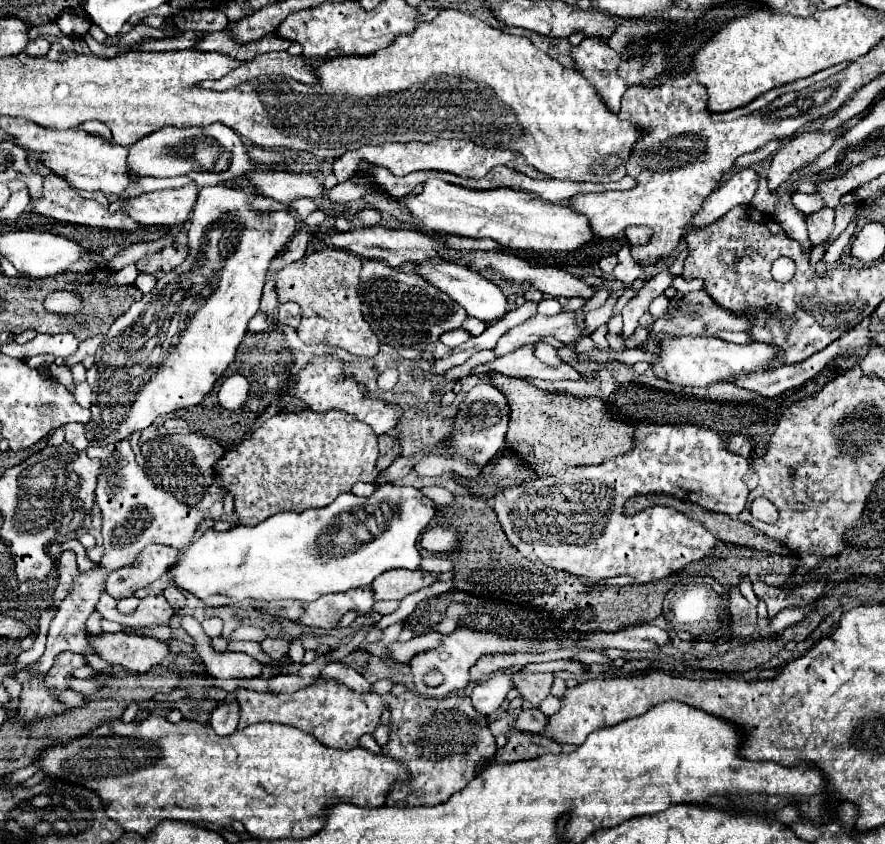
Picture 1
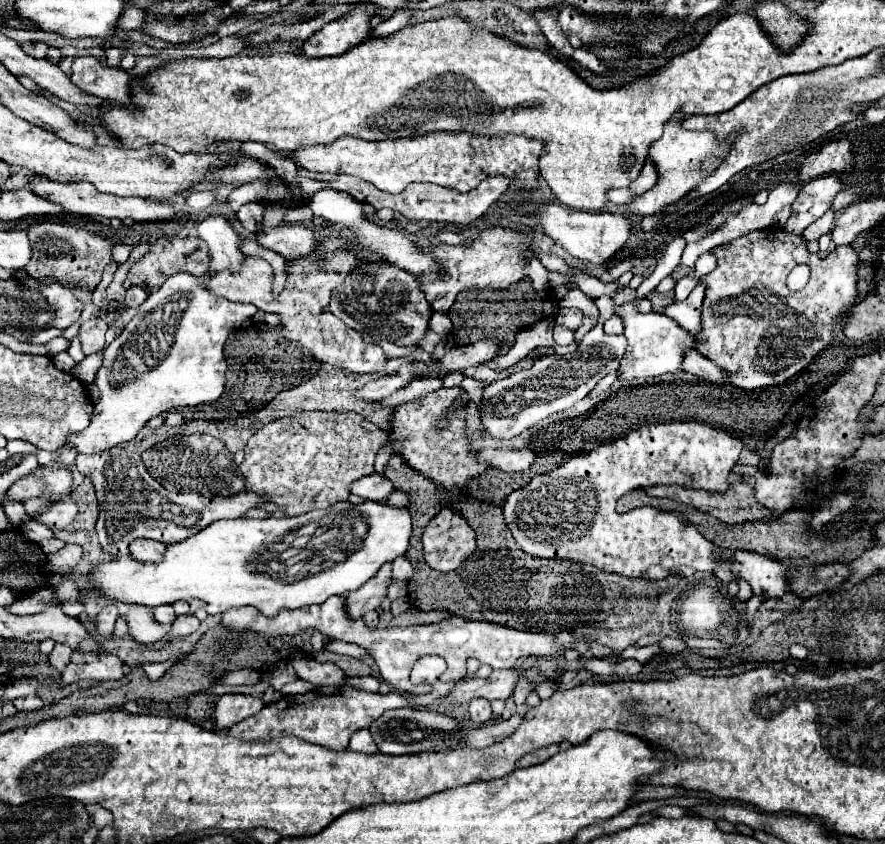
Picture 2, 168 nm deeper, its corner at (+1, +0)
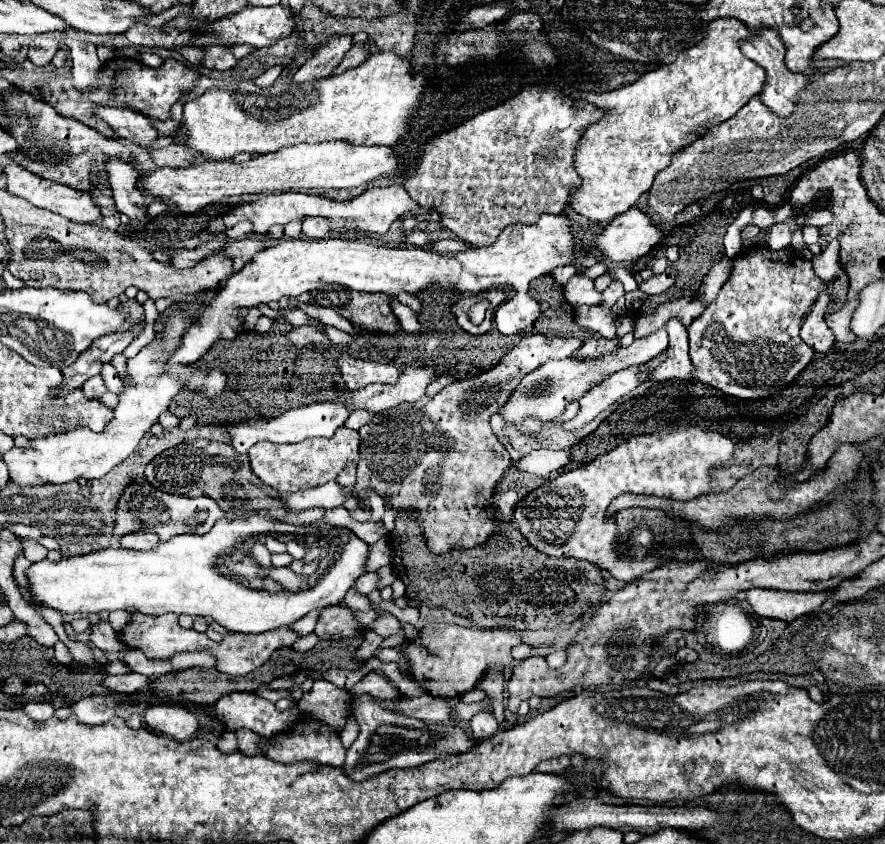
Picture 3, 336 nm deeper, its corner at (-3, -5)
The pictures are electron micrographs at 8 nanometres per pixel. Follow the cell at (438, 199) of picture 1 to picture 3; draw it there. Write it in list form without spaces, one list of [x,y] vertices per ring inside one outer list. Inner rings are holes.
[[[638,207],[618,215],[596,237],[596,249],[604,251],[610,261],[636,261],[644,257],[662,239],[658,223]]]

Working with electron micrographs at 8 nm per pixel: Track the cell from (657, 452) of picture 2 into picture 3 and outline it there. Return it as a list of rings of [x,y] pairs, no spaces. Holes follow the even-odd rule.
[[[678,425],[672,431],[640,435],[640,437],[634,437],[634,439],[622,443],[614,451],[604,453],[604,455],[580,465],[578,469],[562,473],[554,481],[548,481],[542,487],[530,491],[516,505],[514,521],[518,523],[520,533],[538,551],[542,551],[546,555],[554,555],[554,557],[572,557],[572,559],[584,559],[590,563],[598,563],[604,569],[608,569],[612,573],[612,577],[616,577],[624,583],[630,583],[630,579],[634,581],[640,575],[644,575],[646,571],[652,571],[652,569],[664,565],[666,561],[662,561],[662,557],[656,557],[652,553],[654,543],[652,543],[652,533],[648,527],[638,527],[634,533],[630,533],[628,543],[626,543],[630,555],[616,553],[616,547],[618,547],[616,519],[604,519],[604,513],[606,513],[606,507],[610,505],[610,501],[620,497],[622,493],[648,493],[648,495],[658,495],[658,497],[666,497],[666,499],[698,497],[710,489],[710,483],[712,483],[710,469],[716,469],[716,467],[724,465],[726,461],[730,461],[732,453],[734,453],[734,443],[728,437],[724,437],[716,431],[704,431],[700,427],[680,427]]]

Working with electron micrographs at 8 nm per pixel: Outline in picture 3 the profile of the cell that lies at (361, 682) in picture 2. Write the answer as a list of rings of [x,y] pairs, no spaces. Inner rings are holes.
[[[340,605],[340,607],[328,607],[320,613],[318,623],[314,627],[314,633],[320,639],[342,639],[352,637],[360,631],[360,623],[354,619],[354,611]]]

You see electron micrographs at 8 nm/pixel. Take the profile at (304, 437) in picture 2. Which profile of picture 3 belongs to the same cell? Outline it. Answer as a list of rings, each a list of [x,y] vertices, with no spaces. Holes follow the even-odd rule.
[[[340,427],[332,439],[326,437],[312,437],[300,443],[284,443],[276,445],[270,441],[260,441],[248,449],[252,471],[270,487],[278,489],[280,493],[294,493],[300,489],[310,489],[336,479],[342,471],[346,461],[358,461],[358,445],[360,435],[358,431]]]

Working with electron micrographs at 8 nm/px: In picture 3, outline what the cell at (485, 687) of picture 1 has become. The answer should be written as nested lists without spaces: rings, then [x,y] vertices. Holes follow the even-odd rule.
[[[476,713],[472,719],[470,719],[470,727],[472,727],[472,735],[474,739],[482,741],[482,739],[488,739],[492,737],[496,731],[498,731],[498,721],[494,719],[492,713]]]

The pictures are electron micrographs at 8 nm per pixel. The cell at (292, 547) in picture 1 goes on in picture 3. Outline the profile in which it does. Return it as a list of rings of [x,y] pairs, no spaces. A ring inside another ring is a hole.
[[[254,513],[248,519],[220,519],[220,523],[216,523],[216,527],[212,527],[212,531],[206,535],[178,535],[170,541],[158,543],[152,551],[108,547],[108,549],[100,549],[100,551],[92,551],[86,555],[76,555],[76,557],[62,555],[60,561],[42,559],[28,567],[28,571],[26,571],[28,585],[26,585],[26,589],[20,589],[20,593],[26,601],[30,601],[34,605],[44,605],[44,607],[56,609],[62,615],[66,615],[66,613],[90,615],[90,613],[98,613],[98,611],[116,611],[116,609],[124,609],[128,613],[138,611],[138,613],[152,615],[152,617],[160,617],[166,613],[202,615],[206,619],[214,619],[218,625],[222,625],[228,631],[250,635],[250,633],[264,633],[264,631],[272,631],[272,629],[290,625],[290,623],[298,621],[300,617],[304,617],[306,613],[310,613],[312,609],[340,605],[340,601],[344,599],[344,595],[352,587],[352,583],[360,575],[364,575],[364,563],[368,559],[370,547],[352,533],[348,533],[348,537],[344,537],[344,539],[338,539],[340,555],[336,559],[336,567],[330,567],[330,571],[312,589],[306,589],[306,591],[298,591],[298,593],[256,591],[256,589],[238,585],[232,577],[224,577],[218,573],[218,559],[226,551],[240,547],[246,539],[254,539],[262,533],[270,533],[272,529],[276,533],[304,533],[306,535],[306,531],[302,531],[302,527],[294,527],[290,523],[286,525],[284,521],[278,521],[278,519],[272,521],[260,513]]]

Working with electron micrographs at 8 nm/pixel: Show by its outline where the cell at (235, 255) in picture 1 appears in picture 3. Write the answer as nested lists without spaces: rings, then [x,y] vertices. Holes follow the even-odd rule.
[[[172,305],[170,315],[164,323],[156,325],[154,339],[146,345],[134,359],[128,359],[128,373],[134,385],[126,385],[120,393],[120,403],[114,409],[114,419],[104,427],[104,431],[68,431],[58,435],[48,435],[40,439],[30,439],[26,447],[12,447],[4,453],[4,463],[8,465],[10,481],[16,485],[62,485],[74,479],[100,479],[120,461],[124,461],[140,443],[144,433],[158,421],[158,415],[168,409],[170,401],[182,391],[200,391],[208,397],[216,397],[224,391],[224,373],[222,371],[200,371],[190,369],[188,365],[176,365],[164,371],[164,365],[172,351],[178,349],[184,331],[192,325],[192,315],[184,311],[182,305]]]

